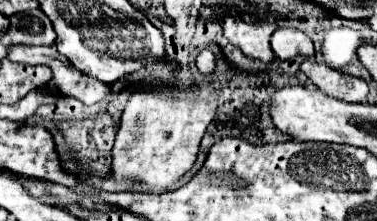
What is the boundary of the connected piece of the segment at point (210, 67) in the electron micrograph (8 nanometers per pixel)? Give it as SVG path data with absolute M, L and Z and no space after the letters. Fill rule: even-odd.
M203 49L203 51L197 55L195 65L197 65L197 69L199 69L199 73L201 73L203 77L209 77L209 75L215 71L215 55L213 55L213 51L211 51L211 49Z

